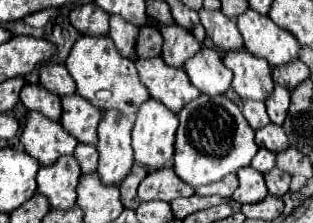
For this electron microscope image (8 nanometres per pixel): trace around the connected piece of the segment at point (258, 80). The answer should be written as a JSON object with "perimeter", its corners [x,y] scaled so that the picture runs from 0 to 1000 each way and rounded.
{"perimeter":[[[751,224],[719,242],[712,287],[744,323],[744,404],[776,448],[847,457],[879,395],[866,350],[866,296],[789,224]]]}

